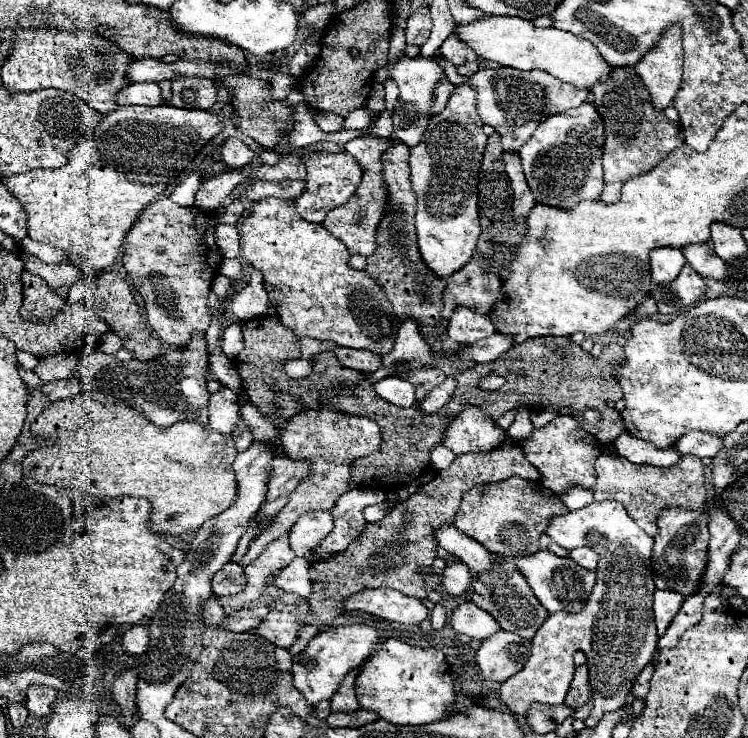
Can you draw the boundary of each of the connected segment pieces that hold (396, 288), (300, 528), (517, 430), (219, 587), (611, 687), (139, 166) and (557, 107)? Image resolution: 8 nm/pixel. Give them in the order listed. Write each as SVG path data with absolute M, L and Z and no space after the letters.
M395 140L395 146L385 152L383 160L385 160L383 162L385 184L389 188L389 200L387 200L389 210L385 212L385 218L377 230L377 244L379 244L377 252L367 258L367 274L385 290L399 320L403 320L405 316L413 316L425 334L445 332L447 324L445 320L441 320L439 312L447 280L439 280L437 276L433 276L433 272L421 260L417 248L417 236L413 226L415 192L409 180L409 148L399 140Z
M309 512L293 524L289 530L289 544L297 556L311 554L317 544L333 530L333 516L331 512Z
M517 406L515 408L515 420L513 424L509 426L507 434L513 438L513 440L519 440L519 438L529 438L531 432L533 432L533 426L529 422L529 410L525 406Z
M227 562L215 576L213 576L213 592L217 596L227 596L227 594L239 594L245 590L245 572L243 566L237 562Z
M607 500L607 502L593 502L593 504L585 506L585 508L579 508L579 510L573 510L573 512L561 514L561 516L553 516L553 518L549 520L547 534L549 534L549 536L551 536L551 538L553 538L561 548L567 548L569 551L577 548L577 546L589 546L589 548L593 548L593 550L601 556L601 558L599 558L599 566L597 566L597 570L599 570L599 580L597 580L597 584L595 584L595 588L593 588L593 594L591 594L591 600L585 604L583 612L579 612L579 614L557 612L557 614L551 614L551 616L545 620L545 624L537 630L537 634L535 634L531 640L531 656L529 657L529 660L526 662L525 666L523 666L522 670L519 670L517 674L511 676L509 680L505 680L505 682L501 684L499 696L501 696L503 704L505 704L513 714L517 714L517 716L525 716L525 714L529 712L529 708L531 708L535 702L539 702L539 704L553 704L553 706L561 704L561 702L565 700L565 694L567 694L567 690L569 690L569 684L571 684L571 680L573 680L573 672L575 672L573 654L575 654L577 650L581 650L581 652L587 654L587 666L589 666L589 672L591 672L589 682L593 694L593 710L591 710L591 714L589 714L589 720L591 720L591 716L595 716L597 720L601 720L601 716L603 716L605 712L619 710L619 708L623 707L623 704L625 704L625 698L627 698L627 694L629 694L629 690L631 690L631 686L633 686L637 674L639 674L639 672L641 672L641 670L643 670L643 668L645 668L645 666L655 658L655 652L657 652L657 640L659 640L659 636L657 636L655 620L653 620L653 590L655 590L655 582L653 582L653 574L649 572L653 538L647 536L647 534L645 534L645 532L643 532L643 530L641 530L641 528L639 528L639 526L637 526L629 516L627 516L623 504L613 502L613 500Z
M119 106L105 122L97 124L89 136L77 142L63 168L29 170L25 174L5 176L1 182L25 206L31 240L71 252L71 256L85 256L91 260L93 268L105 270L115 262L115 254L119 254L125 234L127 236L141 210L171 194L179 183L173 182L173 178L189 168L189 162L221 132L221 126L223 124L221 120L215 120L215 114L203 110L183 110L175 106Z
M431 56L431 58L443 68L447 78L453 80L455 86L467 82L479 92L477 114L481 116L485 124L495 128L495 132L501 136L503 150L507 152L519 152L519 148L533 136L539 122L543 122L549 114L561 114L571 108L577 108L589 96L587 88L577 88L573 84L561 82L555 76L541 72L541 70L521 72L515 68L497 68L497 70L483 68L477 74L469 76L469 80L465 80L465 76L459 76L455 64L451 64L449 60L439 58L439 56Z

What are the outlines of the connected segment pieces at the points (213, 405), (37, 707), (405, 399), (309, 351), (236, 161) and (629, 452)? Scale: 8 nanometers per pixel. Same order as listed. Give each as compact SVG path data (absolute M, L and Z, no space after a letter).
M223 386L219 392L209 396L209 426L215 432L231 434L239 420L237 394Z
M29 686L27 690L27 710L35 716L47 716L51 712L51 704L57 698L57 690L49 686Z
M389 376L379 382L379 396L395 406L413 406L415 404L415 386L409 380Z
M309 337L300 338L299 342L302 358L306 360L310 360L315 354L338 347L334 342L318 341Z
M229 138L223 148L221 148L221 156L223 156L223 162L229 166L229 168L243 168L245 164L251 162L251 158L255 156L241 140L237 138Z
M623 432L615 442L613 442L617 454L627 458L635 464L653 464L653 466L671 466L673 462L679 462L679 454L673 448L659 450L649 442L643 442L639 438L633 438L629 432Z

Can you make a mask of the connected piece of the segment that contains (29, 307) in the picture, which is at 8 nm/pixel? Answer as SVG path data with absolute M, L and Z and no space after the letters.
M23 272L23 290L25 290L25 302L21 308L21 318L33 320L33 318L47 318L53 316L53 288L41 280L41 276L35 276L31 272Z

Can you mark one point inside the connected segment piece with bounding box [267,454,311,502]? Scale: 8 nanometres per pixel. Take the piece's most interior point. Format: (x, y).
(287, 474)

